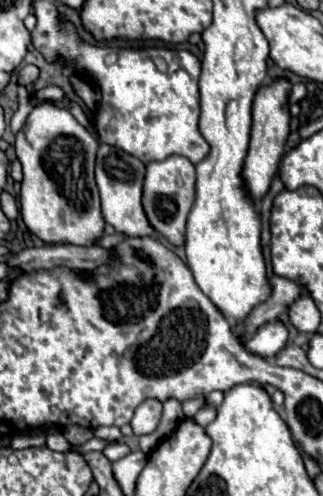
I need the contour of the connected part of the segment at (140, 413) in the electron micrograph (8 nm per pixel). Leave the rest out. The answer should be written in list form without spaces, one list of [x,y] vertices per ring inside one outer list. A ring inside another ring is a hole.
[[[148,398],[136,408],[130,426],[132,426],[136,436],[150,434],[150,432],[156,430],[158,422],[160,422],[160,416],[162,416],[162,402],[156,400],[156,398]]]

